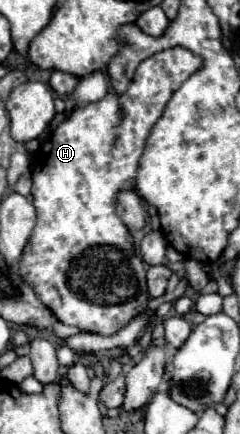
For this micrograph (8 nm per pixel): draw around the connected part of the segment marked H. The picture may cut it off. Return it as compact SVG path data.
M181 46L149 56L139 64L129 90L123 96L109 92L99 102L75 108L33 154L31 194L35 198L33 206L37 212L37 224L23 250L19 272L33 284L39 300L63 324L73 324L101 336L111 336L127 326L135 314L145 310L149 302L145 266L135 254L133 238L127 226L115 212L117 194L123 190L135 190L139 158L145 150L151 128L161 118L175 90L201 66L203 58Z

